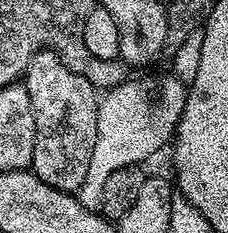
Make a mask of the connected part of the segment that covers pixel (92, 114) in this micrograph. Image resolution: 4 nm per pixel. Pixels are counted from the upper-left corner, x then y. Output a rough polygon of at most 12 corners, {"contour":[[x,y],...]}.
{"contour":[[56,51],[25,72],[35,118],[30,170],[78,192],[99,99]]}

